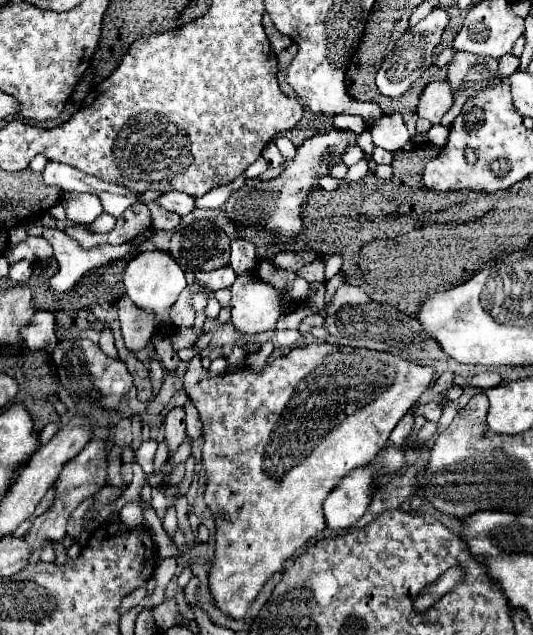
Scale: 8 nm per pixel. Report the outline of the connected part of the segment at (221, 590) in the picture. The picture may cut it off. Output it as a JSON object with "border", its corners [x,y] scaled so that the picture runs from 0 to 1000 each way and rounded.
{"border":[[[583,540],[572,546],[553,546],[538,559],[520,562],[505,569],[490,591],[471,587],[467,581],[452,581],[430,591],[411,594],[388,594],[388,581],[377,575],[377,562],[362,562],[351,572],[347,587],[347,616],[358,625],[362,638],[370,641],[377,663],[381,663],[381,682],[385,682],[385,713],[381,713],[381,735],[388,742],[388,770],[385,770],[385,792],[403,811],[403,883],[392,899],[392,934],[400,940],[400,950],[407,959],[415,959],[422,969],[437,975],[456,975],[463,956],[475,950],[475,943],[486,937],[493,921],[531,896],[531,887],[550,877],[557,868],[565,868],[576,852],[583,852],[591,843],[598,843],[614,827],[606,814],[606,789],[625,773],[625,767],[636,764],[640,751],[647,751],[655,742],[681,735],[696,729],[711,707],[722,704],[737,672],[760,657],[760,650],[775,641],[775,635],[786,631],[794,616],[812,600],[812,578],[790,578],[779,575],[756,562],[726,559],[715,553],[696,550],[651,550],[651,546],[629,546],[614,540]]]}

